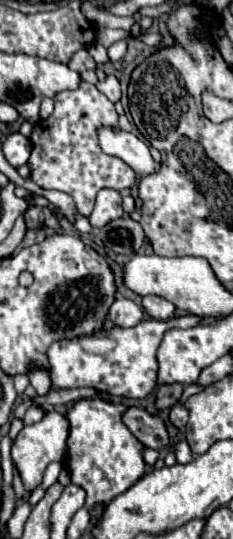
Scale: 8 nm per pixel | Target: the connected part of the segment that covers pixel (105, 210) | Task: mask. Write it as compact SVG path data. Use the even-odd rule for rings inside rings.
M102 189L96 197L96 207L92 215L88 217L92 227L104 227L106 223L120 219L124 215L122 211L122 197L114 189Z

